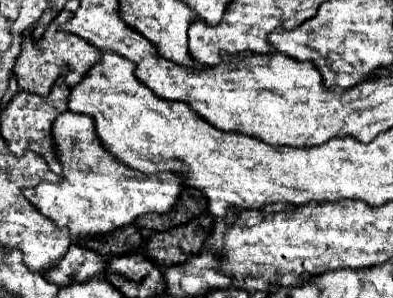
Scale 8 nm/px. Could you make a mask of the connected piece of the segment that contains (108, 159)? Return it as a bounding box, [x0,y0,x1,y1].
[22,114,180,236]

